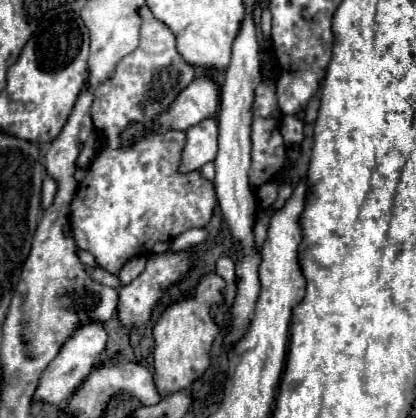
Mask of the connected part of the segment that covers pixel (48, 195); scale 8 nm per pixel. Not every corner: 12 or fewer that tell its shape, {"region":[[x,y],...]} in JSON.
{"region":[[52,177],[42,185],[42,207],[48,209],[58,189]]}

